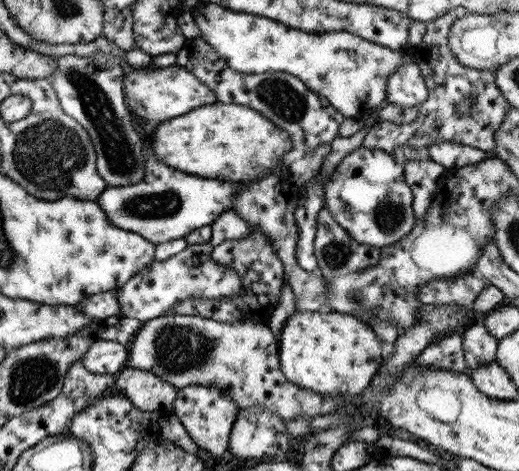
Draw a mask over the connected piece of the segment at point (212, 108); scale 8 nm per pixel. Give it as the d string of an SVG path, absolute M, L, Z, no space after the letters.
M215 102L175 118L157 122L148 134L149 146L159 162L177 171L223 182L253 181L265 177L271 168L283 164L285 154L292 150L288 134L251 108Z

